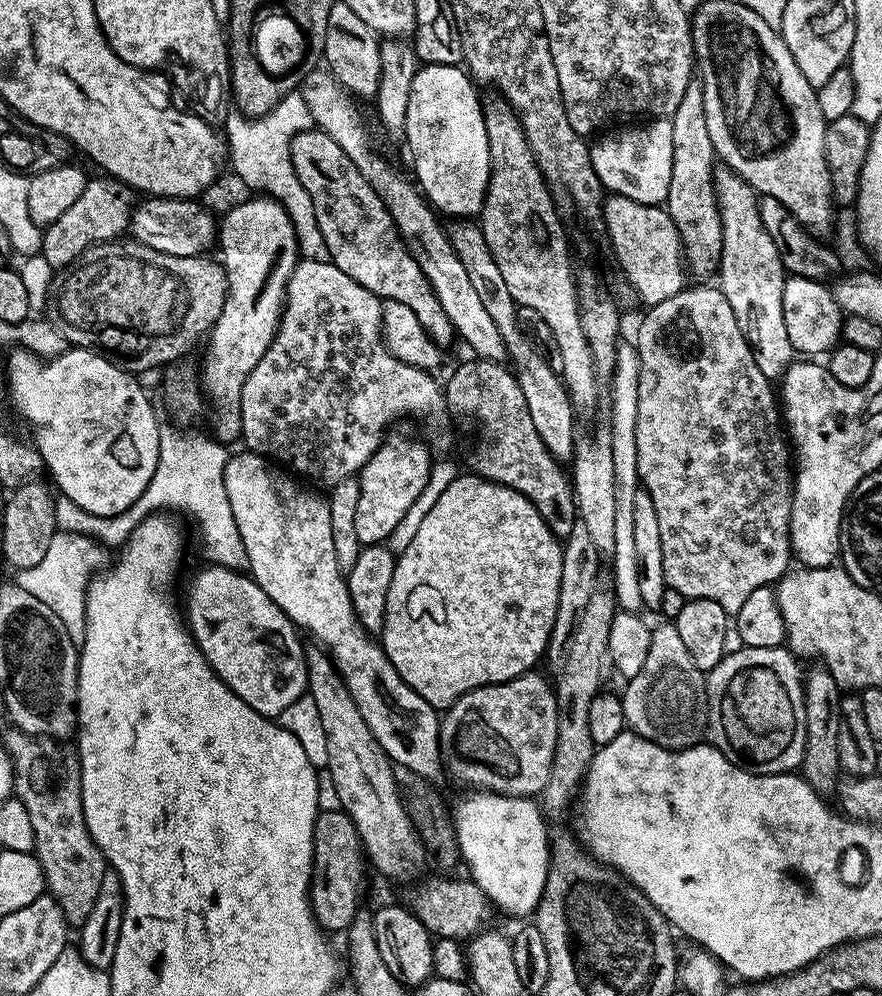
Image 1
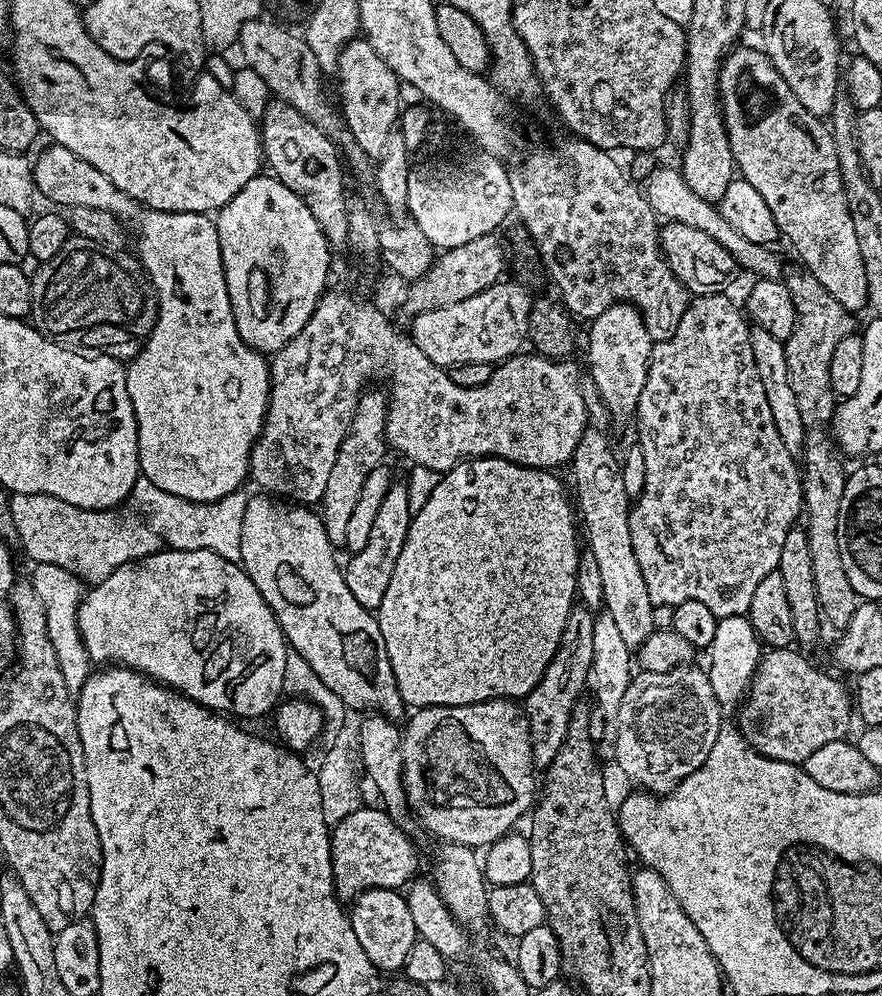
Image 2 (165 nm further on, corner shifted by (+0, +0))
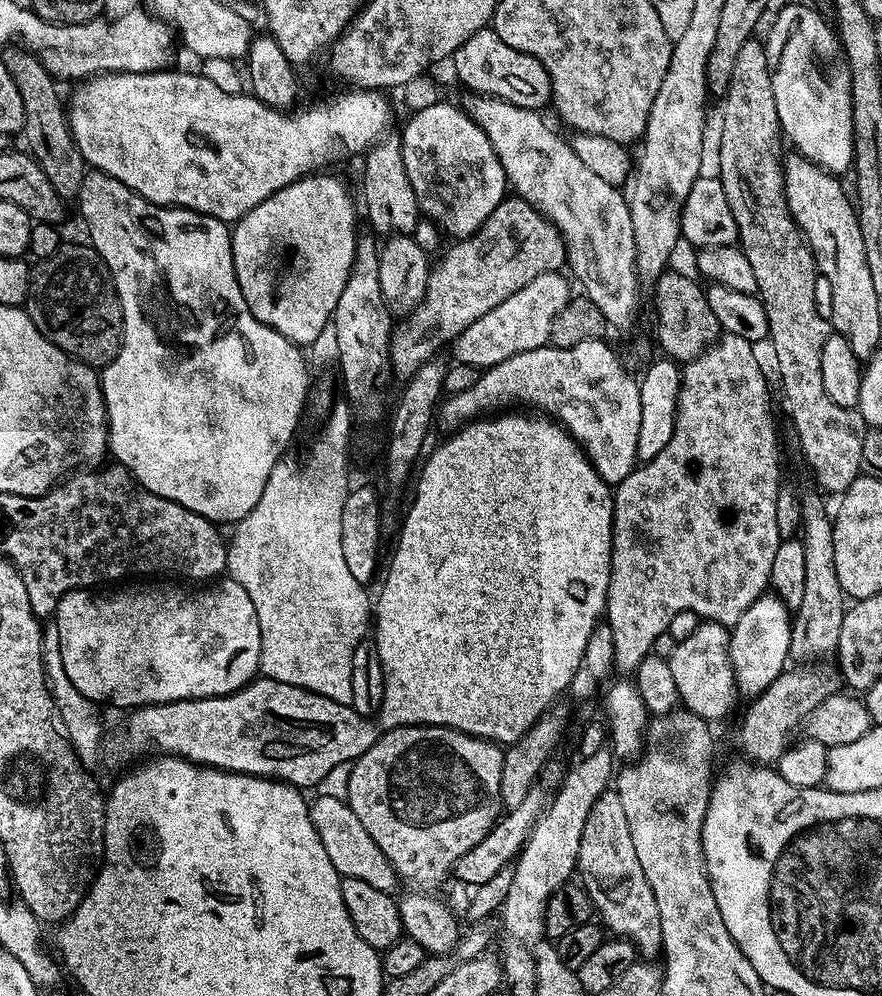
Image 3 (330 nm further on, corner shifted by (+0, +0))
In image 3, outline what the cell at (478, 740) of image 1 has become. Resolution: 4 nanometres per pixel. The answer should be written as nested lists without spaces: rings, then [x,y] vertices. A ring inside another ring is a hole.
[[[417,726],[387,729],[374,746],[370,746],[370,750],[366,750],[366,754],[352,764],[346,801],[350,810],[358,814],[362,826],[366,826],[366,834],[378,842],[378,850],[386,854],[397,877],[420,891],[399,897],[398,903],[403,935],[414,938],[425,953],[433,956],[455,953],[456,944],[460,941],[462,928],[456,925],[455,914],[438,897],[428,892],[434,891],[447,876],[451,877],[458,858],[462,858],[466,850],[478,846],[478,842],[482,842],[482,838],[486,838],[488,831],[496,824],[503,761],[504,748],[491,740],[453,728]]]

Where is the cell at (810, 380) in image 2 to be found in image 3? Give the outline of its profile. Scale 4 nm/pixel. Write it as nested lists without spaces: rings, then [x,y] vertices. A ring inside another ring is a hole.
[[[756,38],[747,40],[742,46],[742,50],[738,50],[738,59],[734,62],[734,74],[730,78],[727,89],[722,96],[722,99],[724,99],[724,117],[720,120],[720,172],[718,171],[718,179],[726,190],[726,202],[730,202],[730,210],[734,210],[734,222],[738,222],[738,226],[740,227],[738,247],[746,254],[746,258],[750,258],[750,267],[754,270],[756,292],[759,295],[760,301],[764,304],[766,318],[768,319],[768,340],[770,341],[770,345],[772,344],[773,354],[776,355],[776,368],[780,371],[780,384],[784,387],[784,404],[788,407],[788,416],[792,419],[793,426],[796,427],[796,440],[800,443],[800,452],[804,455],[805,462],[812,467],[812,472],[816,475],[817,482],[821,484],[819,487],[825,493],[836,492],[835,494],[843,494],[856,481],[856,477],[861,475],[864,466],[862,462],[862,442],[864,441],[866,425],[859,407],[847,408],[846,406],[838,406],[828,397],[822,382],[822,345],[826,343],[826,338],[834,329],[829,317],[825,313],[823,316],[820,313],[819,306],[816,305],[816,280],[818,281],[816,259],[813,258],[810,246],[807,240],[804,239],[803,233],[800,232],[800,227],[794,222],[794,218],[790,214],[788,203],[786,202],[786,194],[784,193],[784,165],[782,163],[782,155],[780,156],[782,133],[780,130],[780,119],[778,118],[778,106],[774,102],[772,70],[768,66],[767,47],[761,41],[759,44],[758,40]]]

